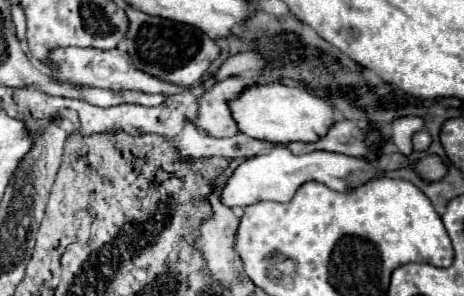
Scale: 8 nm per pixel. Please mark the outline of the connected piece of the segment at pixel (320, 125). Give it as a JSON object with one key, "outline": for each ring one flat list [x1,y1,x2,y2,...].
{"outline":[[273,82,247,86,237,94,237,98,229,100,229,110,239,132,257,140,269,140,279,144,287,144,293,140,315,142,333,124,331,106,323,98,311,94,297,84]]}

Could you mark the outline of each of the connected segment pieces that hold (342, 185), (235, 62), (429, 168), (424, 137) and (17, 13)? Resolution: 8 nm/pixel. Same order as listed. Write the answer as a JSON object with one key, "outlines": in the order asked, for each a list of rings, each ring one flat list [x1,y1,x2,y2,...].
{"outlines":[[[277,146,269,154,259,154,243,160,233,174,227,178,219,200,223,206,249,206,263,200,271,202,289,202,295,194,295,190,309,180,319,180,327,184,333,190,347,190,353,188,359,182,375,178,379,172,395,170,401,166,409,166,409,158,395,154,383,154,375,162,369,162,367,158,351,158,343,154,331,154,331,152,309,152,309,154,291,154,287,148]],[[239,52,239,54,235,54,223,62,223,66,219,68,219,72,213,80,235,76,243,70,261,70,261,68,263,68,263,62,259,60,259,56,255,56,253,52]],[[423,156,419,162,415,162,413,166,423,180,427,182,433,182,433,180,439,180,447,174,447,166,441,162,439,156]],[[421,130,421,132,415,132,415,134,413,134,413,150,423,152,423,150,429,148,429,144,431,144,431,136,429,136,429,132]],[[19,4,13,6,13,24,17,28,17,36,19,40,25,36,25,14,23,14,23,8]]]}

